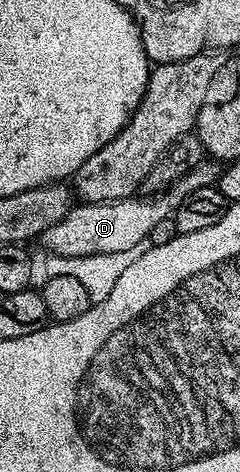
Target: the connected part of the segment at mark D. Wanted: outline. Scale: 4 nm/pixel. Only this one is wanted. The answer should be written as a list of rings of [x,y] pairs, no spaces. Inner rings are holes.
[[[216,160],[200,162],[184,171],[171,187],[155,196],[133,196],[123,198],[120,202],[90,202],[73,205],[71,210],[54,224],[54,228],[46,228],[42,235],[42,243],[58,258],[95,258],[105,254],[127,255],[127,250],[135,251],[143,238],[147,239],[152,231],[161,225],[160,222],[169,217],[176,206],[195,190],[215,187],[220,179],[221,163]]]

